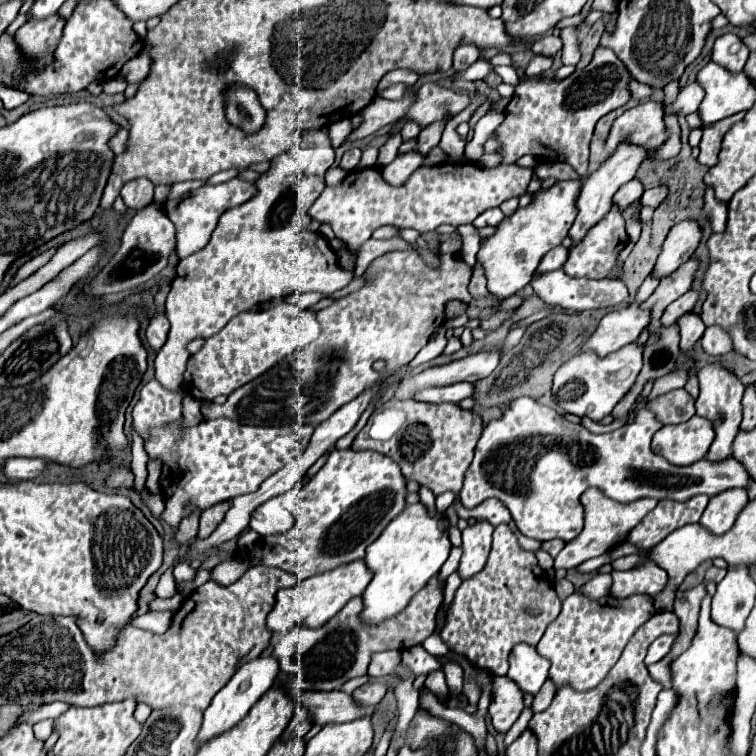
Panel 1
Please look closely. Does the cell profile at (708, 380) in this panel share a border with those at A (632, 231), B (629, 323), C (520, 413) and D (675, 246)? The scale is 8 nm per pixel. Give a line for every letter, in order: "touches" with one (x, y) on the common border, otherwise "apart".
A: apart
B: apart
C: touches (716, 460)
D: apart

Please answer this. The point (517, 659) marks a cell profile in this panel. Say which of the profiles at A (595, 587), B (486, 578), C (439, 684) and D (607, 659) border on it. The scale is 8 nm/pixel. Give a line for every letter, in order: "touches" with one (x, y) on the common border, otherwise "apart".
A: apart
B: touches (512, 648)
C: apart
D: touches (545, 658)

